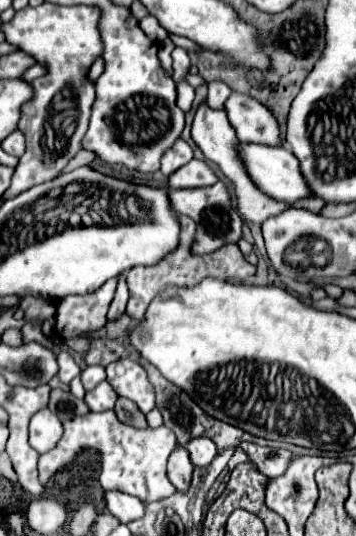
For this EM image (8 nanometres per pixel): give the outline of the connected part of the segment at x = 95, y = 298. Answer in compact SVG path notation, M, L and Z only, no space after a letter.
M109 279L93 293L61 299L55 315L55 333L61 339L69 339L101 329L107 323L107 309L117 287L115 283L117 279Z

